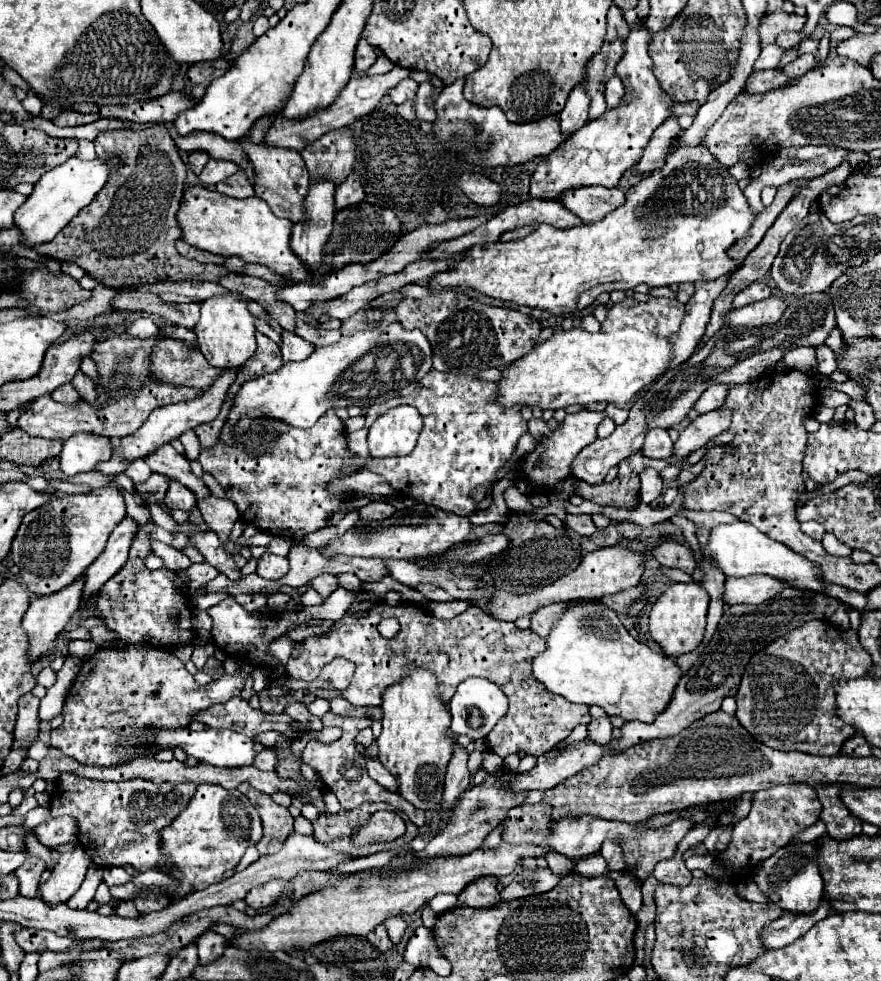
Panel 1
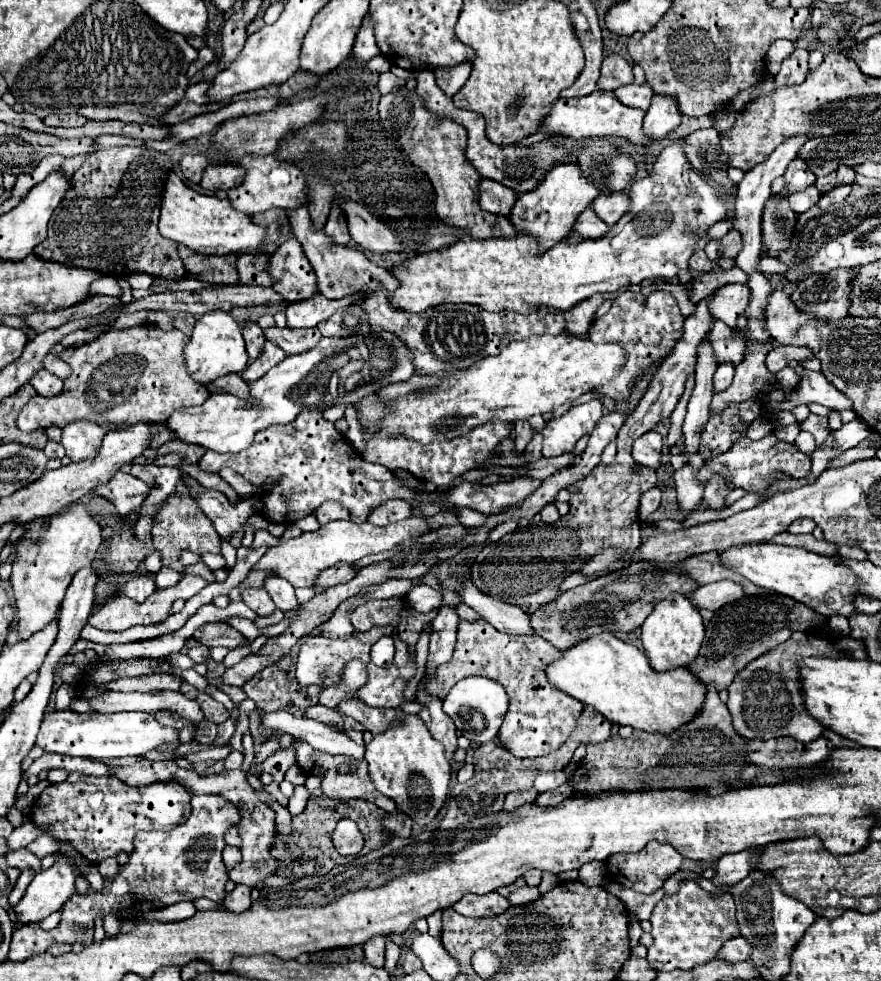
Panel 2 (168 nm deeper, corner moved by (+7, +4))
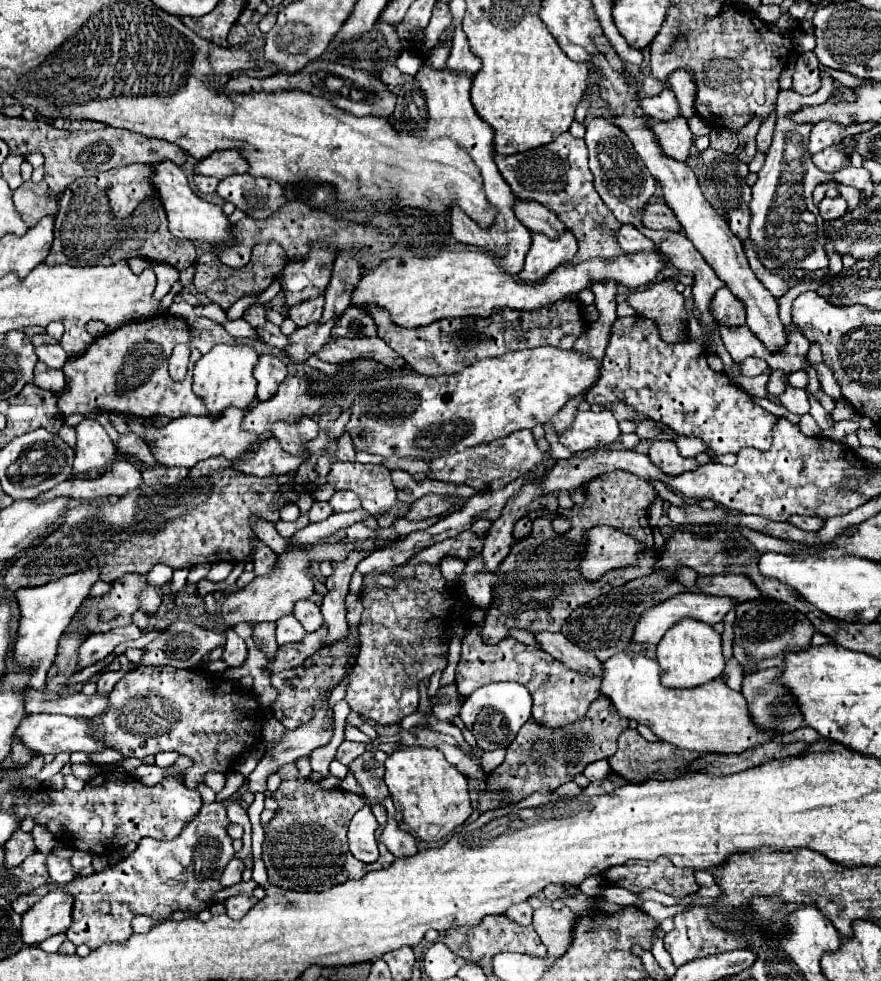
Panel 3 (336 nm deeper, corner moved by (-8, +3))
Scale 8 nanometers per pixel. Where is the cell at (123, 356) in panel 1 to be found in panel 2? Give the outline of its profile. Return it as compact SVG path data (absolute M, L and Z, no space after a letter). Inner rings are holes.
M140 325L140 327L128 327L128 329L114 329L102 333L98 339L82 345L82 347L68 347L58 357L68 363L72 368L72 375L64 381L64 389L56 397L32 397L26 407L22 409L18 417L18 427L22 431L36 431L46 429L50 425L64 427L70 421L86 419L94 423L166 423L166 419L182 407L194 407L202 405L210 393L206 387L198 385L188 377L188 371L184 371L184 347L190 341L188 335L184 335L178 329L162 331L154 325Z

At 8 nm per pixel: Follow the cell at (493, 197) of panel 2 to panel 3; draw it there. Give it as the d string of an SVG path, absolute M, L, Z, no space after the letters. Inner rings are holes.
M515 200L513 204L515 216L531 230L531 232L543 232L549 238L557 238L559 232L563 232L563 222L547 208L543 208L539 202L531 200Z

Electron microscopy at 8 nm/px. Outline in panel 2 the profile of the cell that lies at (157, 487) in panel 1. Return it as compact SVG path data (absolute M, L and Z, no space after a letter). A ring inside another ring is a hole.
M120 471L120 473L116 473L116 477L112 477L112 481L98 485L92 493L108 499L118 509L120 515L126 515L144 503L146 495L148 495L148 485L144 485L140 479Z

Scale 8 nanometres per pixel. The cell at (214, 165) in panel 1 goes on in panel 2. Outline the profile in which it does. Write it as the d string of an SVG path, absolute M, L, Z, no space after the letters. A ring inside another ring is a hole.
M208 165L200 185L210 191L218 191L218 189L228 191L240 185L240 181L244 181L244 175L246 171L240 169L238 165Z

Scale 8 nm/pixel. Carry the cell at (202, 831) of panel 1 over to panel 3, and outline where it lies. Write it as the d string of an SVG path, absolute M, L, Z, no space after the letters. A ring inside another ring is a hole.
M223 802L205 804L175 840L143 838L137 850L117 866L69 882L65 890L73 894L75 904L67 938L75 946L87 944L91 950L97 950L103 944L125 942L133 934L131 920L135 916L149 916L151 920L163 922L175 912L195 918L201 910L211 908L211 896L223 890L219 878L227 862L235 856L233 840L227 834L229 826L231 820Z

